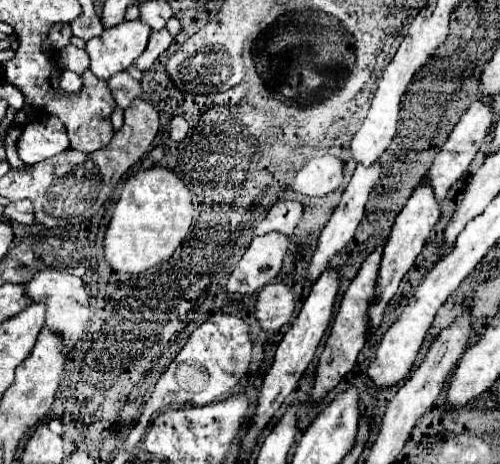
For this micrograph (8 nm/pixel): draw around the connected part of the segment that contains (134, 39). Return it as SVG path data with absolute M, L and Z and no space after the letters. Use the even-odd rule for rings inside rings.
M122 21L86 43L90 55L90 71L98 79L110 79L114 73L126 71L134 59L144 53L150 27L142 21Z

